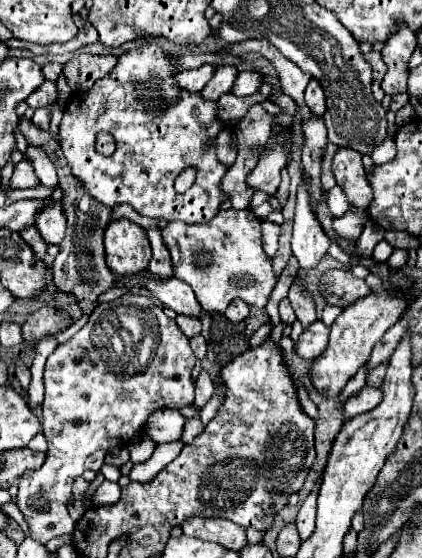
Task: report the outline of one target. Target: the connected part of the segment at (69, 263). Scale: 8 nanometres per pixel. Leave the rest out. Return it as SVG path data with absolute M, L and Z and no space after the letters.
M21 118L19 128L21 128L27 144L41 146L41 148L47 150L47 155L51 156L51 159L55 162L58 185L65 192L63 210L65 210L65 216L67 216L67 236L59 244L61 252L57 254L57 258L51 266L55 288L59 292L73 294L77 298L77 304L81 306L81 312L85 316L89 316L95 310L95 306L99 304L99 296L105 294L107 290L111 290L117 282L115 274L105 264L105 248L103 248L103 234L105 234L105 230L111 222L111 206L103 206L101 202L95 202L95 198L91 198L91 194L87 194L87 190L83 190L83 184L79 184L77 178L71 174L71 168L59 143L51 138L49 132L39 130L27 118Z

